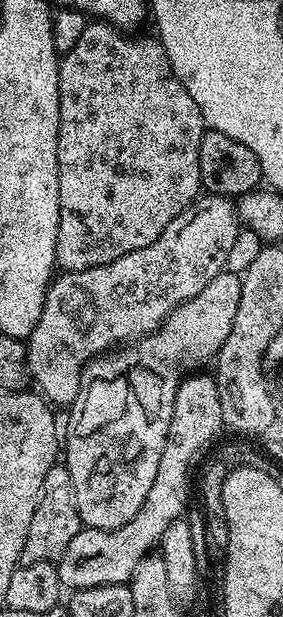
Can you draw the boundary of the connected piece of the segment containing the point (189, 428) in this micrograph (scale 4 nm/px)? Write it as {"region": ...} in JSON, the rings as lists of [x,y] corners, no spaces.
{"region":[[[191,373],[179,381],[177,397],[173,401],[173,421],[169,421],[169,437],[165,441],[165,449],[161,449],[157,477],[153,477],[153,489],[149,489],[145,505],[137,509],[137,517],[133,517],[133,521],[125,521],[125,525],[112,531],[92,527],[80,529],[57,560],[59,582],[64,588],[71,587],[72,592],[77,592],[84,591],[86,587],[130,584],[137,565],[141,565],[143,558],[162,544],[165,529],[184,514],[187,494],[193,491],[191,470],[196,470],[195,462],[200,458],[199,463],[212,450],[211,442],[218,437],[219,431],[224,430],[215,380],[210,374],[199,374],[203,373]]]}

